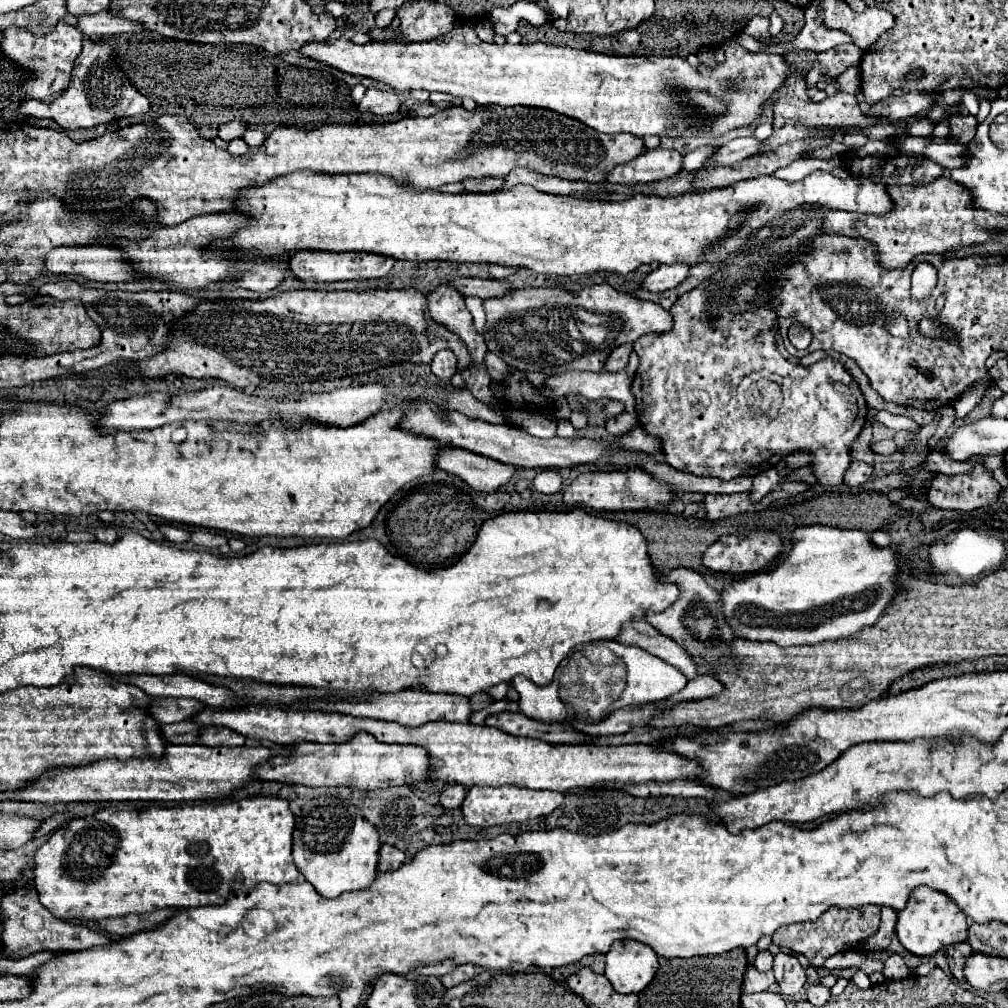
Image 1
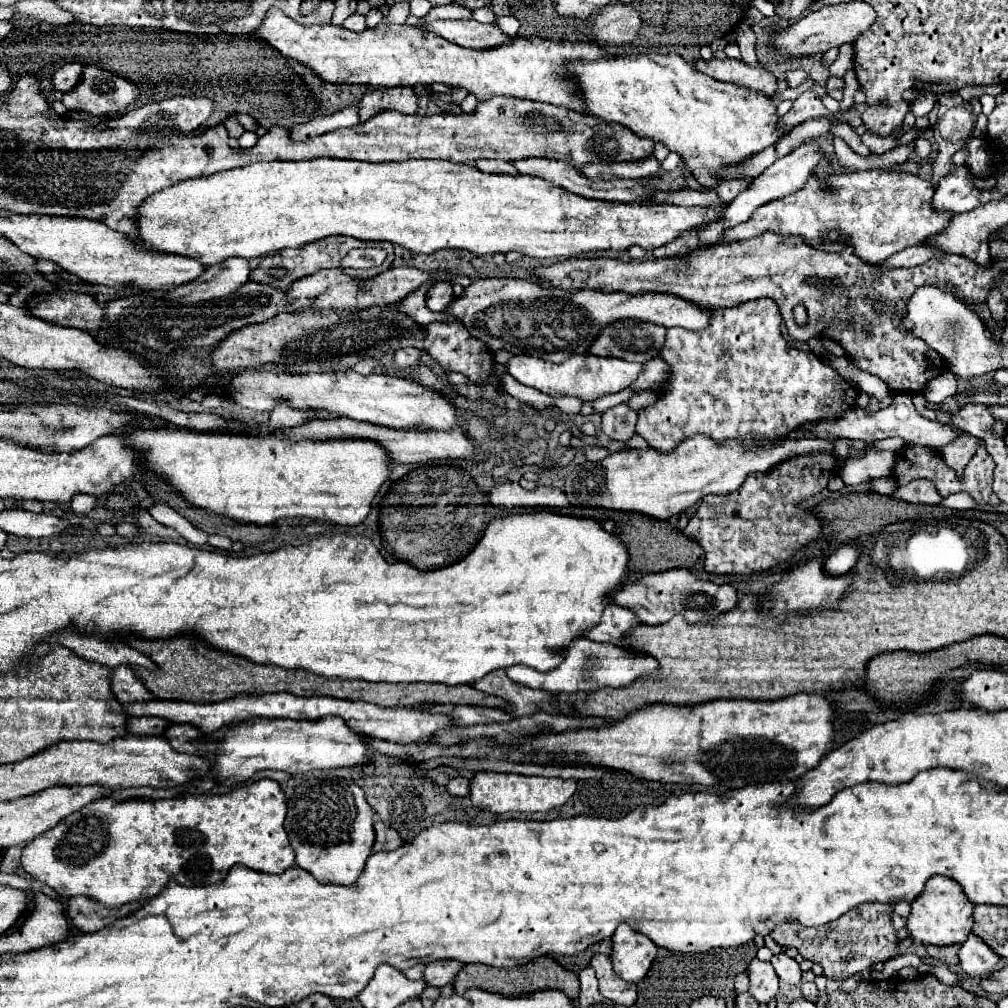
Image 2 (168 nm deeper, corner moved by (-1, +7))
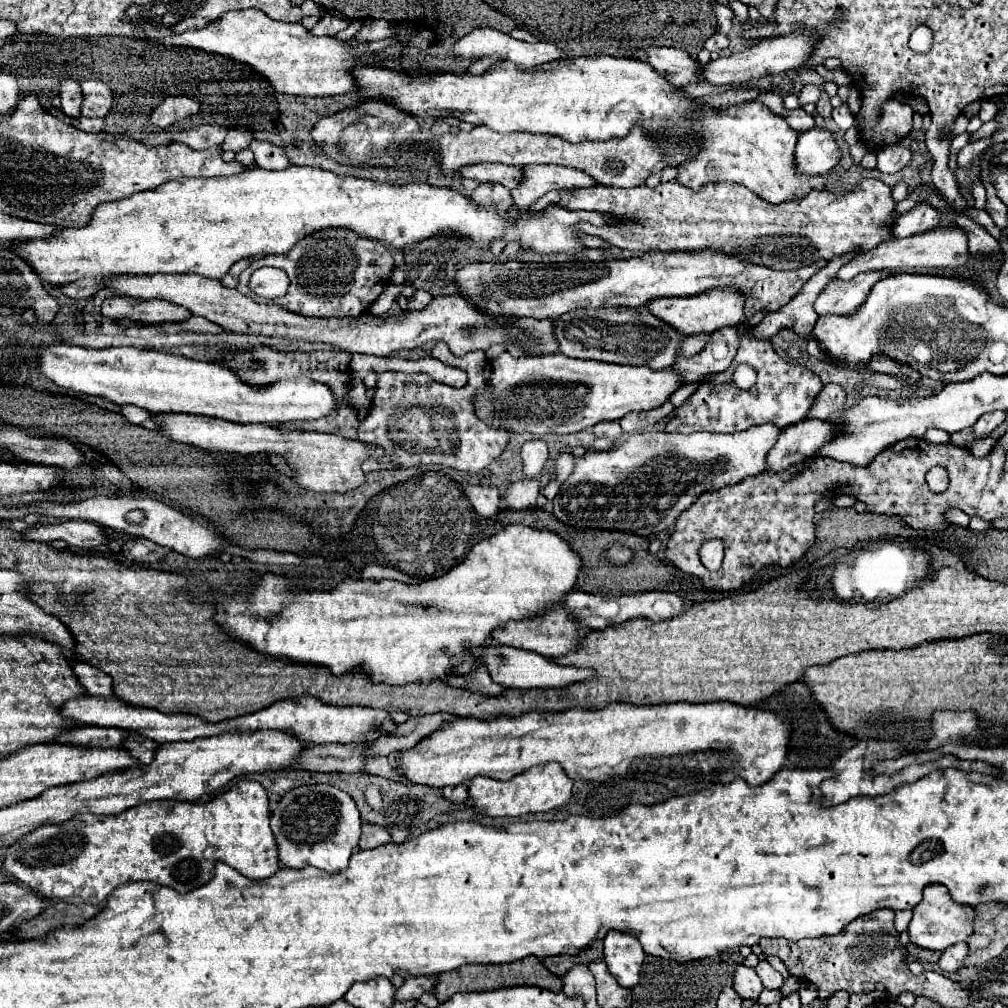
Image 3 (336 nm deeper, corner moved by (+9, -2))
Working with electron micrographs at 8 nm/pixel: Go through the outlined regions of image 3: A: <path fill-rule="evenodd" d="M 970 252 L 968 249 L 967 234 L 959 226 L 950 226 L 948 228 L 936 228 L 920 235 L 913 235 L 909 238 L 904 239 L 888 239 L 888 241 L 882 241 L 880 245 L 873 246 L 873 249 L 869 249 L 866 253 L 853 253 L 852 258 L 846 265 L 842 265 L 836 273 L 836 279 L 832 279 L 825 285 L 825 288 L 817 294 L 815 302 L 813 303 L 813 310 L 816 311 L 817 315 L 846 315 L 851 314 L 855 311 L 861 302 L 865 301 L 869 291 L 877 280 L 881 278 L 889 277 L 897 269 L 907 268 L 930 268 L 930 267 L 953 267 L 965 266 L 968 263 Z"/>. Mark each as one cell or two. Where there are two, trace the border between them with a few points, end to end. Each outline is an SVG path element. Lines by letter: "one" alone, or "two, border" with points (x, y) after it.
A: two, border (892, 272), (884, 269), (859, 272), (847, 279), (836, 278)

